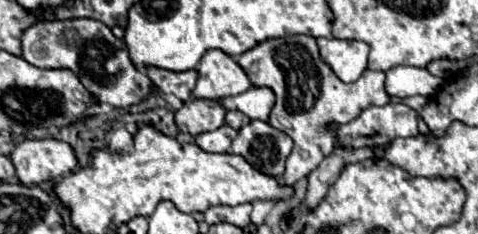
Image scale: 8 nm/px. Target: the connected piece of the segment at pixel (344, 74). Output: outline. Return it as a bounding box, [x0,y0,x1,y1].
[318,39,370,83]

